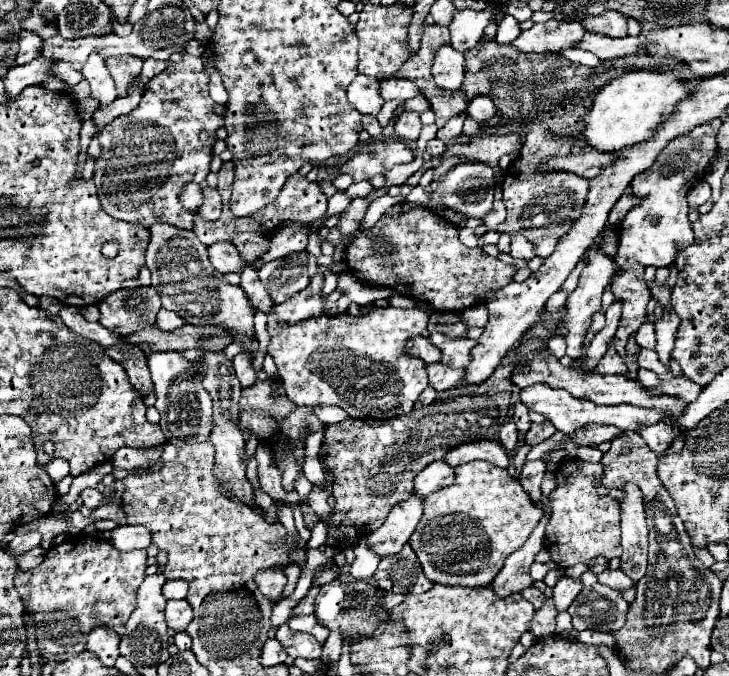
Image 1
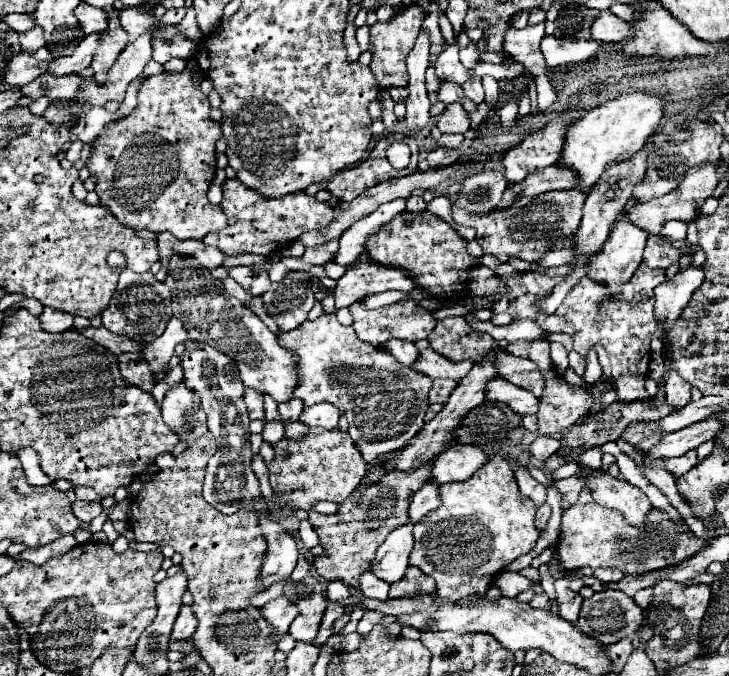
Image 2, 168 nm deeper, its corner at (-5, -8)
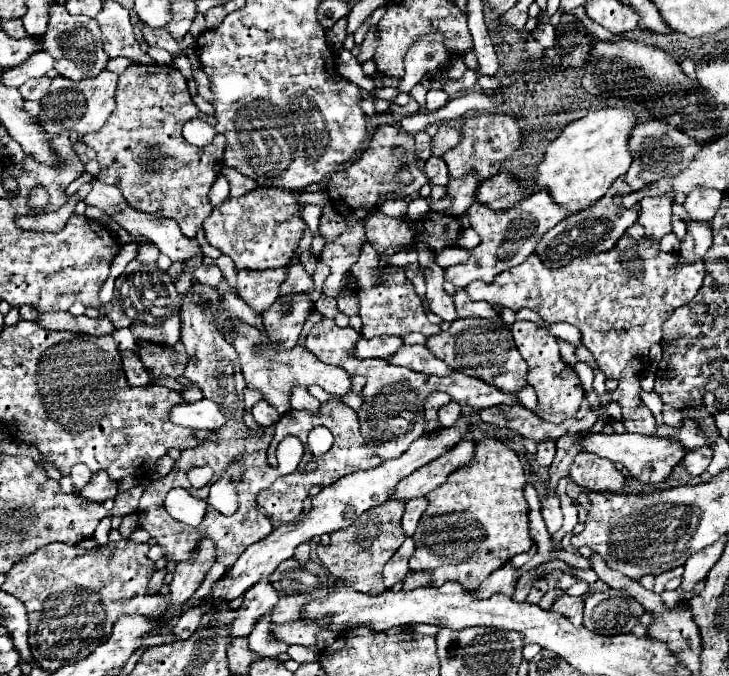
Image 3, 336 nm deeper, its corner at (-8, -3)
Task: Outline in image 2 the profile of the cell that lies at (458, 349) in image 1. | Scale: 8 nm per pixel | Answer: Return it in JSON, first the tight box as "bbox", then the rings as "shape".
{"bbox":[410,348,472,382],"shape":[[[426,348],[418,354],[416,362],[410,368],[420,372],[420,374],[430,376],[432,380],[434,378],[452,378],[452,380],[460,382],[472,370],[472,364],[470,362],[458,362],[458,364],[448,362],[448,358],[444,358],[444,356],[436,354],[434,350]]]}

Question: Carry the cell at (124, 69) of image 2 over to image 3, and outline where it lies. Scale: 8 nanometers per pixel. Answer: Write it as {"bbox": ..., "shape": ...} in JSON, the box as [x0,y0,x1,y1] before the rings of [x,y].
{"bbox":[39,69,119,135],"shape":[[[103,69],[103,73],[99,73],[97,77],[81,79],[81,81],[71,81],[61,75],[55,77],[47,95],[39,101],[41,103],[41,113],[39,113],[41,127],[51,135],[59,135],[65,131],[67,133],[73,131],[77,135],[99,131],[115,109],[117,79],[119,79],[119,75],[109,73],[107,69]]]}

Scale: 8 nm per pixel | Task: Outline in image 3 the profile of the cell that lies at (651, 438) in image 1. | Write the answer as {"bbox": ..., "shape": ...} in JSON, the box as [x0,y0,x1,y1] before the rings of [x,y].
{"bbox":[681,447,713,475],"shape":[[[697,447],[697,449],[691,449],[691,451],[683,457],[681,465],[683,465],[691,475],[701,475],[701,473],[705,473],[711,457],[713,457],[713,453],[711,453],[709,447]]]}

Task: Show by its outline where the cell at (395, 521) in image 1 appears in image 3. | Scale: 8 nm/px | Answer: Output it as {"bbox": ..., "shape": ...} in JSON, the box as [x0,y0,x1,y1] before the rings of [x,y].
{"bbox":[383,537,415,589],"shape":[[[405,537],[403,545],[395,551],[395,555],[389,559],[389,563],[383,569],[383,581],[385,581],[385,587],[387,589],[393,587],[397,581],[403,581],[405,579],[405,575],[409,573],[407,563],[409,563],[413,551],[415,551],[413,539],[411,537]]]}

